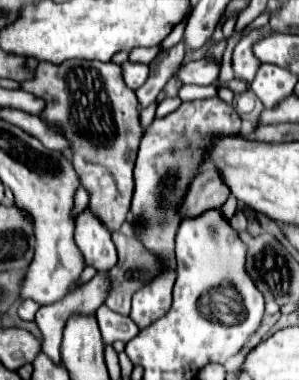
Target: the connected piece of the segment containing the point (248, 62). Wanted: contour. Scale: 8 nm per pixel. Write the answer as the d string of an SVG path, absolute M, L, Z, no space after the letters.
M255 27L251 29L247 35L241 37L241 41L237 43L235 51L233 51L233 69L235 69L235 75L245 79L247 83L251 83L251 79L255 77L261 61L255 57L253 53L253 45L257 43L257 37L265 37L269 33L273 33L271 27Z

